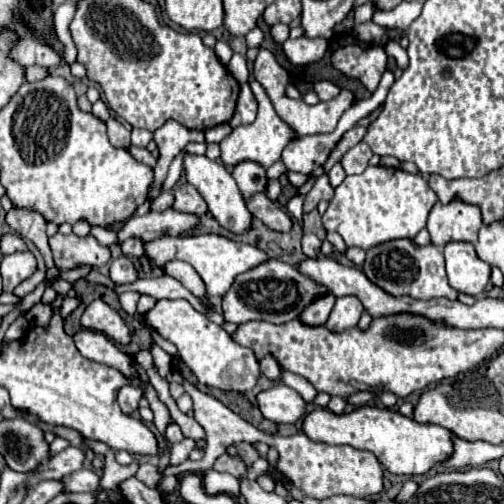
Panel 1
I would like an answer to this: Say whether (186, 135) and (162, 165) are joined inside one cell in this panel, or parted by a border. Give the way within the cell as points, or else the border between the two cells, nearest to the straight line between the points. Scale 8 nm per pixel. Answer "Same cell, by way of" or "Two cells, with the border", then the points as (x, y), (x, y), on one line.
Same cell, by way of (169, 149)

